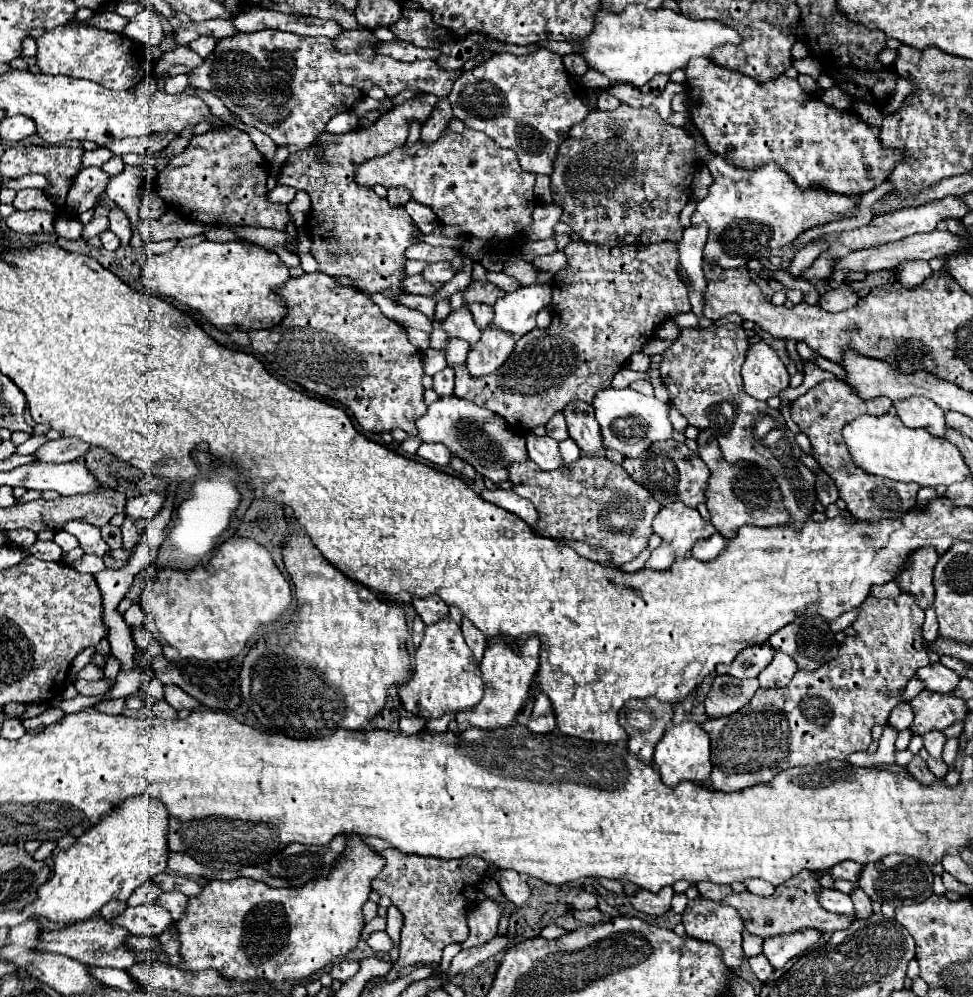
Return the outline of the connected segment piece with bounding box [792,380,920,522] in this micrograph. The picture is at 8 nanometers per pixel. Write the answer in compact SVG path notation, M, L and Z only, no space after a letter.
M842 380L820 382L812 390L808 390L804 396L800 396L796 402L792 402L792 420L810 438L812 456L822 466L822 470L834 480L834 484L840 490L840 498L846 502L846 510L856 520L868 520L868 522L878 522L882 518L894 520L894 518L902 518L902 514L910 512L912 506L916 506L916 492L920 486L904 484L904 482L890 482L888 478L866 474L858 470L854 462L850 462L850 456L846 456L848 448L842 438L842 426L862 414L874 414L874 416L886 414L890 406L892 406L890 398L862 400Z

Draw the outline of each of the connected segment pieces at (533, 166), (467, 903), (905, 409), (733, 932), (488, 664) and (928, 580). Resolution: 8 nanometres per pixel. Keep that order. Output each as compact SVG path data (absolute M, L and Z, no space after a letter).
M538 48L530 56L514 56L498 52L480 66L462 72L458 82L454 82L454 88L448 98L452 102L454 116L458 116L468 128L480 130L488 134L498 146L514 150L518 154L520 166L526 172L550 176L554 160L558 156L558 146L568 138L570 128L590 114L584 90L574 88L570 82L572 76L564 68L562 56L558 56L556 52L550 52L546 48Z
M396 848L382 852L386 866L372 882L372 890L388 896L392 904L404 914L404 928L400 936L400 958L392 964L388 976L378 980L396 980L404 966L440 964L442 950L448 944L462 944L468 938L468 910L478 898L478 884L488 874L490 866L478 856L460 860L442 860L432 856L402 854Z
M914 396L910 400L902 400L894 404L900 420L908 428L926 428L932 436L946 438L946 418L944 410L940 410L934 402L922 396Z
M700 896L692 902L688 902L688 908L682 914L682 924L684 924L686 934L690 938L704 940L704 942L718 946L722 950L722 962L726 966L730 966L730 970L736 970L742 964L742 960L744 960L744 952L742 952L744 922L732 906L726 906L726 904L720 904L720 902L714 902L714 900L706 900L706 898Z
M498 638L498 642L488 642L488 648L484 652L484 658L480 662L482 682L484 682L484 696L474 710L466 710L462 714L456 714L456 722L460 728L482 728L482 730L496 730L496 728L508 728L516 722L518 714L530 700L530 690L534 676L538 672L540 662L540 642L538 638L530 638L530 642L522 642L522 654L514 654L504 638Z
M918 548L910 554L908 566L900 572L900 588L912 592L918 598L918 606L930 608L934 602L934 586L932 586L932 570L938 562L938 552L928 548Z

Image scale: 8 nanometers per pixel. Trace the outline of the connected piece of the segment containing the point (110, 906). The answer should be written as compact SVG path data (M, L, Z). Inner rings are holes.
M112 900L112 902L108 902L108 904L102 908L102 916L104 916L106 920L112 920L112 918L116 918L118 914L122 914L124 908L126 908L126 902L116 902L116 900Z

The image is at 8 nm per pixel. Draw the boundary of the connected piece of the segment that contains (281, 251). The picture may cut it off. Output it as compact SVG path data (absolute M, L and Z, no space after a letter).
M274 248L274 252L282 258L282 262L284 262L288 268L296 268L296 266L300 266L300 256L298 256L298 254L288 252L286 248Z

